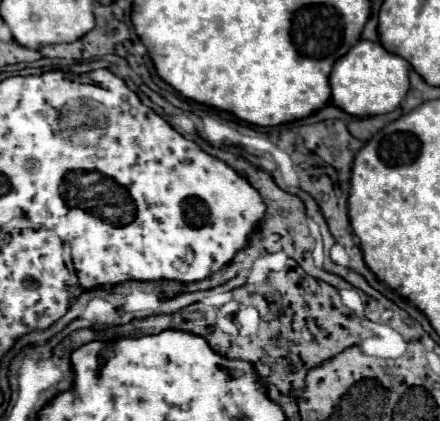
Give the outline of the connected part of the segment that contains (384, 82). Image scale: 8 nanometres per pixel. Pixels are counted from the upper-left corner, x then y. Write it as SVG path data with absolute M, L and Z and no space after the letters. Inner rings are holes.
M360 40L332 68L332 102L350 116L376 116L392 112L400 106L410 88L408 68L410 64L404 58L390 54L386 48L382 48L382 44Z

